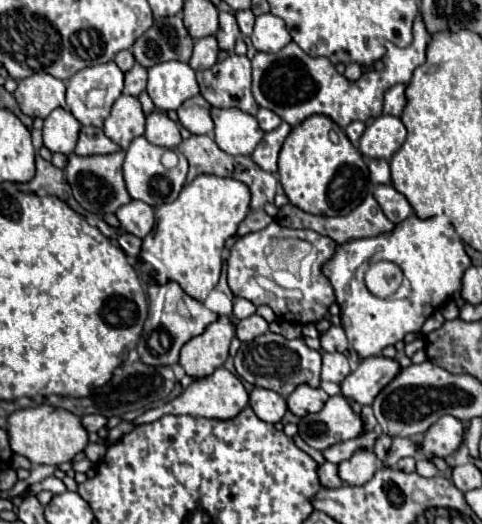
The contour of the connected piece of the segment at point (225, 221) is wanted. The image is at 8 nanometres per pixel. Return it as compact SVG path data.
M199 174L181 190L177 200L155 210L157 226L143 240L141 262L137 268L145 274L153 274L159 282L175 280L189 296L203 302L217 286L225 240L237 232L239 224L249 214L249 204L251 192L243 182L215 174Z

